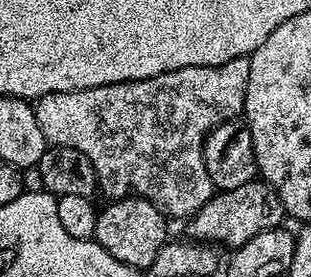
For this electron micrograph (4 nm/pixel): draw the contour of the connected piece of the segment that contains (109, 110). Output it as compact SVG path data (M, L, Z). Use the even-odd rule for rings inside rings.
M237 57L228 59L228 63L220 63L212 67L180 67L176 71L164 71L160 75L152 75L148 79L136 79L135 81L125 81L124 83L112 83L104 87L88 87L84 91L64 91L63 93L53 93L37 98L34 105L36 123L40 123L40 131L44 131L47 142L51 146L72 147L80 151L80 155L88 155L92 167L96 171L98 189L106 196L106 199L117 199L119 197L143 197L155 205L158 210L167 218L183 217L189 219L208 203L208 199L214 196L216 190L212 179L208 175L208 167L204 167L204 143L206 136L210 134L218 125L223 125L225 121L233 121L244 110L244 99L248 91L248 67L249 57Z

